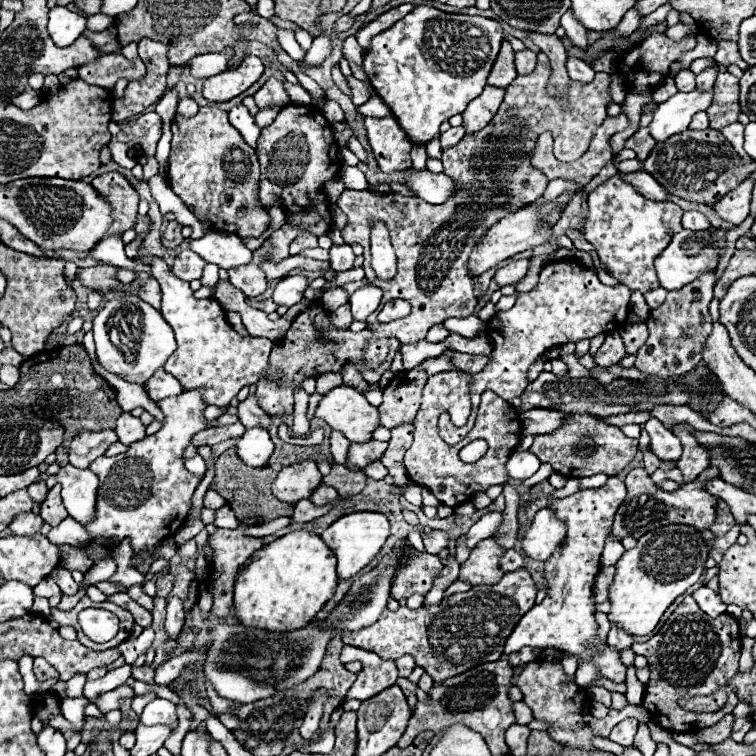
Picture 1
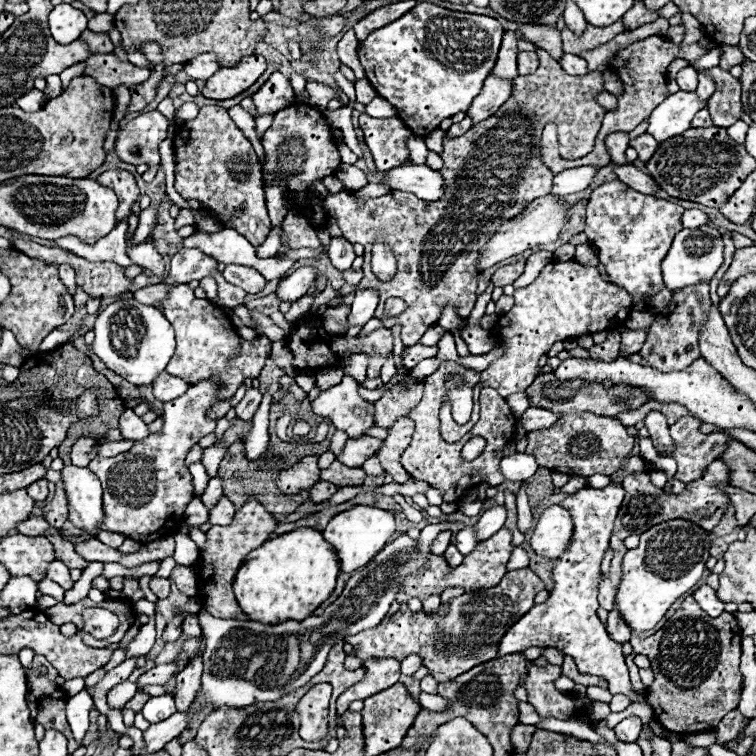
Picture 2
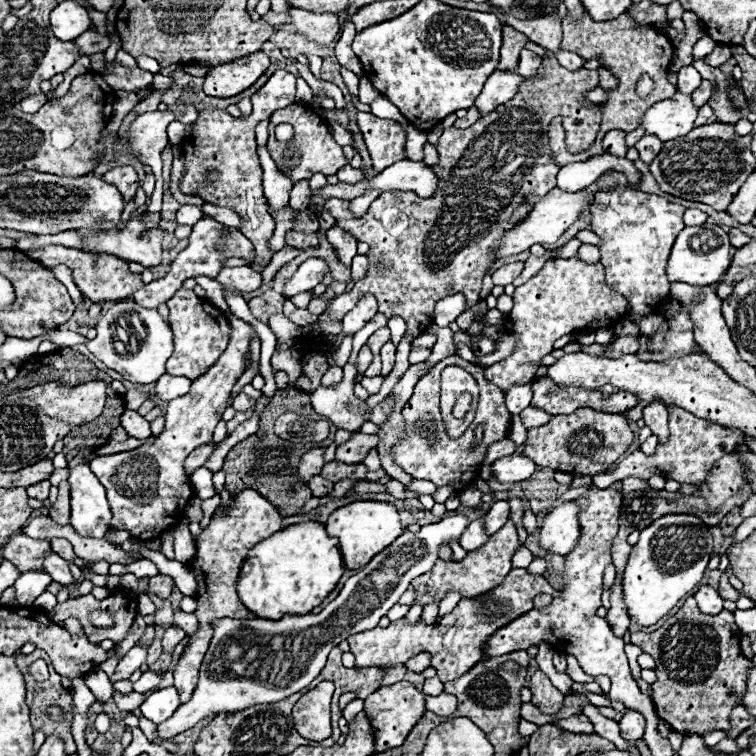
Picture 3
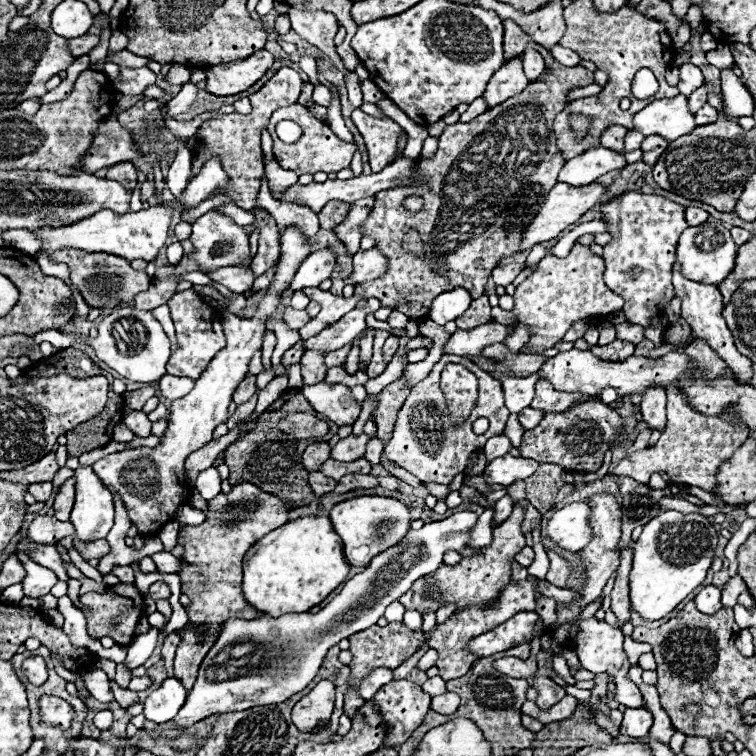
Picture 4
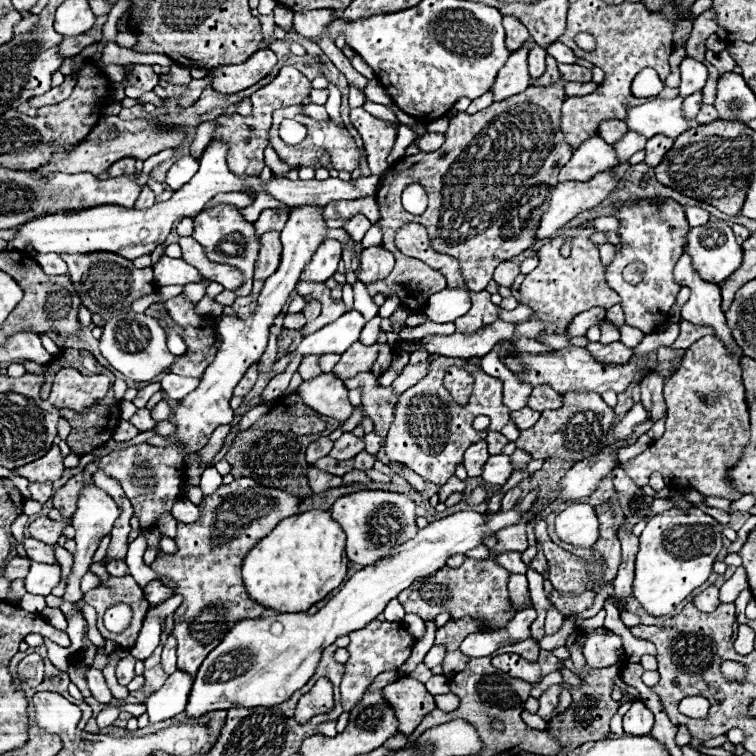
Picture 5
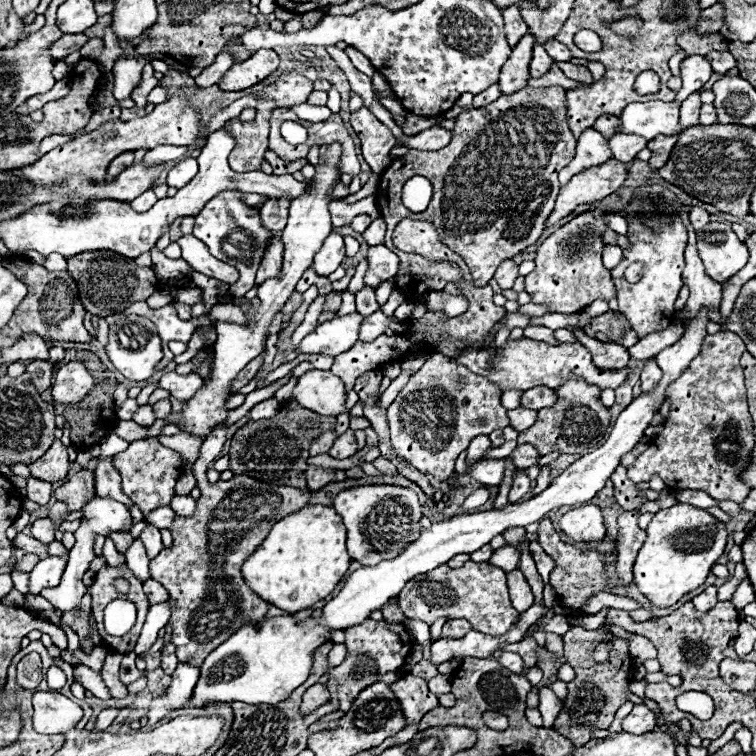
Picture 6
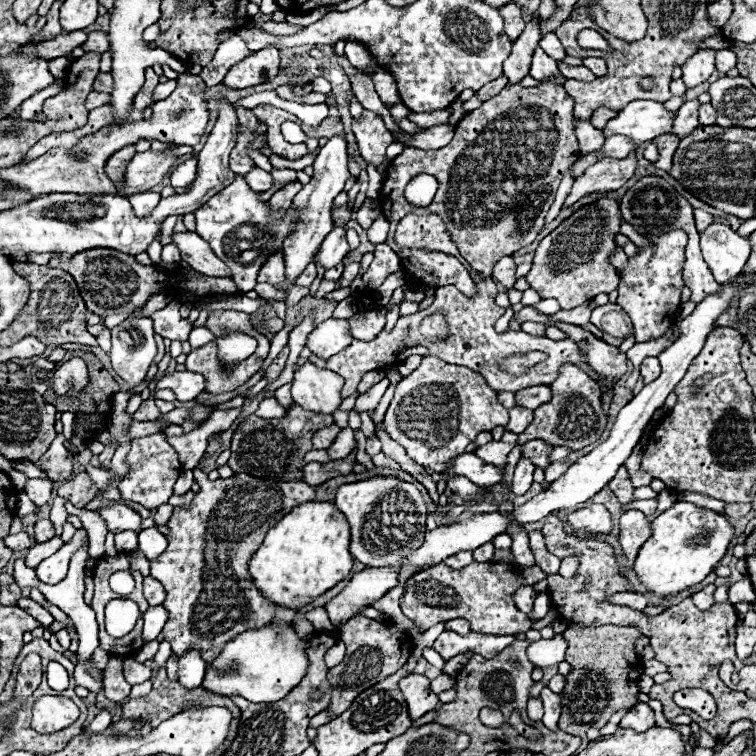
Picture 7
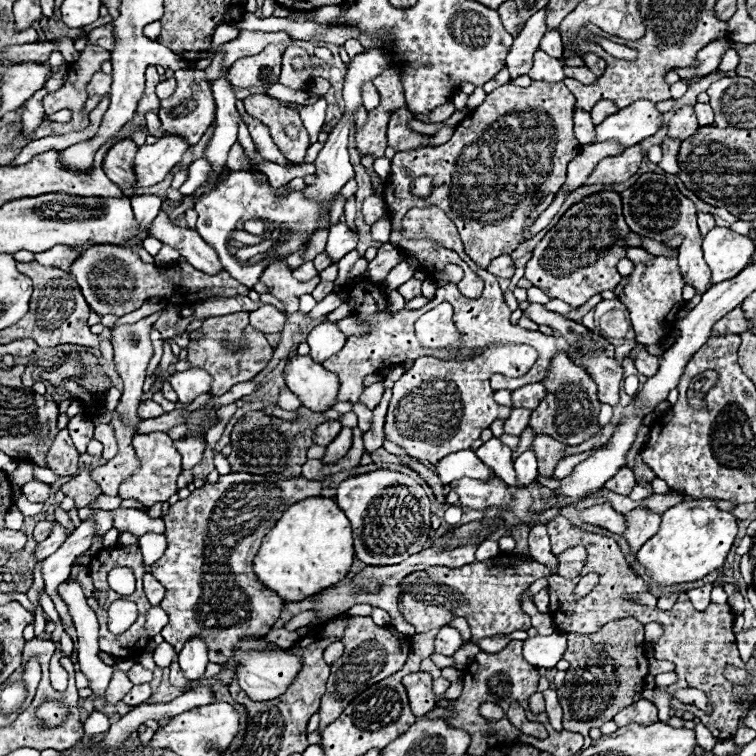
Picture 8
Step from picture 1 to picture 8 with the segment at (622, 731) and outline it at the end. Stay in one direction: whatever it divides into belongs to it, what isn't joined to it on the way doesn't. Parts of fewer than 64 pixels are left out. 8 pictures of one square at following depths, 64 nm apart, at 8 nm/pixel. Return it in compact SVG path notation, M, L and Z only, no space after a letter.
M638 700L636 704L620 710L616 716L614 716L614 722L618 726L626 726L626 724L652 724L656 722L658 716L656 716L656 706L648 700Z

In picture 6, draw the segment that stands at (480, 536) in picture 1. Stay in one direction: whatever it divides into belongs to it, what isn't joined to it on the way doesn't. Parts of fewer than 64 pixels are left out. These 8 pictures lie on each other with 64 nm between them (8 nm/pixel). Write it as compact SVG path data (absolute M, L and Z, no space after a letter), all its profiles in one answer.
M518 470L520 474L516 476L516 480L512 482L512 488L510 488L510 494L508 494L508 504L514 504L518 502L528 490L530 490L530 478L526 474L522 474L522 470Z

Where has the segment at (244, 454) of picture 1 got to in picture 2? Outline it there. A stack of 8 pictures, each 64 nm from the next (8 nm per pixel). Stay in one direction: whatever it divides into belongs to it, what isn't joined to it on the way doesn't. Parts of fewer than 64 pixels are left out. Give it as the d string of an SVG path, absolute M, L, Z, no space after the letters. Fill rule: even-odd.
M264 394L259 409L254 415L252 430L250 434L242 440L244 442L244 454L250 462L260 460L266 450L270 448L270 438L268 438L269 410L271 396ZM264 412L264 414L262 414ZM262 414L262 416L260 416Z

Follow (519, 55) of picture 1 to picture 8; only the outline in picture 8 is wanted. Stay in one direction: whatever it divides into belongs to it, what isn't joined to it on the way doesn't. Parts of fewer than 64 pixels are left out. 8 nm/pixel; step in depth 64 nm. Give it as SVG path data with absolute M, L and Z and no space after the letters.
M536 50L534 54L534 66L528 74L532 80L542 80L542 82L562 82L566 78L562 70L562 60L550 58L546 52Z

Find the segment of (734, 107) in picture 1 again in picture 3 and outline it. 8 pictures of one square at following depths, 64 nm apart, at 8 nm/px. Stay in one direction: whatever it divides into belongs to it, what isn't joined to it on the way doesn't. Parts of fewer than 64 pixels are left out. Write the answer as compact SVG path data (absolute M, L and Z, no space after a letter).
M694 60L692 66L702 74L702 78L706 78L714 84L714 94L708 100L708 106L714 110L716 120L722 124L736 124L742 118L742 112L736 112L736 108L732 108L732 96L728 92L728 84L732 80L728 76L724 76L724 72L720 68L706 66L702 60Z

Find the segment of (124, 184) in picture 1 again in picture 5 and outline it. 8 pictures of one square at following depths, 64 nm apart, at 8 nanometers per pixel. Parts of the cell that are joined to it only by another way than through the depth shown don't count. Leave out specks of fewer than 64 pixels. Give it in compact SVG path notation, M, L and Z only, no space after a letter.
M122 158L108 168L108 176L124 176L124 174L132 176L132 172L136 172L134 164L136 164L134 158Z

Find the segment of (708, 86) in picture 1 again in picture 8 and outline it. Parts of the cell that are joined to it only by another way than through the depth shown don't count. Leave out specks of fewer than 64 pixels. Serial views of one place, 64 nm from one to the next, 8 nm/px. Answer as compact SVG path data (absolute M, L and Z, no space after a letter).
M692 104L682 106L680 110L676 110L676 114L672 116L672 120L668 124L668 136L678 138L678 140L686 140L696 130L698 130L698 120L696 120Z

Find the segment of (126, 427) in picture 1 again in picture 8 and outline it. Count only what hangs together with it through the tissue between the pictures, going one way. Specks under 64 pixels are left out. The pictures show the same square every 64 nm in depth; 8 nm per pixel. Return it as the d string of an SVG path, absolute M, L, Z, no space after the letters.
M144 400L140 406L138 406L138 418L142 418L142 420L146 420L146 418L156 418L156 416L160 416L160 414L164 414L164 410L162 410L162 406L160 404L156 404L154 400Z

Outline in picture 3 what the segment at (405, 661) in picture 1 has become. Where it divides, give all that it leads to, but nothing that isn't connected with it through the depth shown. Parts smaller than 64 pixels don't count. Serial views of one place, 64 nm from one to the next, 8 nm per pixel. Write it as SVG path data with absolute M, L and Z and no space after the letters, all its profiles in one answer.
M426 652L416 654L416 656L412 656L408 662L404 662L404 666L406 666L406 670L410 670L410 672L422 672L424 668L430 666L430 654L426 654Z

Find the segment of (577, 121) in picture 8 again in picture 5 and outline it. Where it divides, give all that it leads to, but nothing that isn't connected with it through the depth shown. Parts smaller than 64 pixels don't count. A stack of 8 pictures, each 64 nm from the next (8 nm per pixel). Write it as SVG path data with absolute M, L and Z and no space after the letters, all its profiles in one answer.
M600 136L588 138L570 158L570 162L560 170L558 180L568 182L568 180L590 180L598 172L604 172L608 168L616 168L620 160L616 158L616 150L606 144Z

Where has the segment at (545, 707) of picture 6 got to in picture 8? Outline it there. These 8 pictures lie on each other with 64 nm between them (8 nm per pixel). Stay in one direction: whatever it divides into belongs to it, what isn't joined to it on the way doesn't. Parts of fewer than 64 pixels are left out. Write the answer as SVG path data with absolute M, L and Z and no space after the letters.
M548 688L542 692L544 694L544 700L546 700L546 716L548 716L548 722L554 730L562 730L562 708L558 704L558 696L556 696L556 690Z

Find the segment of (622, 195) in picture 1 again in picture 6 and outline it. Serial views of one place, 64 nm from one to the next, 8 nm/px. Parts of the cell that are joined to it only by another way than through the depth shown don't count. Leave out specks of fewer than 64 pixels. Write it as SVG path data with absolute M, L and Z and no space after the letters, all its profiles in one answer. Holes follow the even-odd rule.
M674 216L670 224L664 228L648 228L640 224L640 220L626 220L628 222L628 240L630 246L624 250L624 256L616 268L610 270L614 286L618 290L618 306L620 312L626 316L632 330L638 332L640 338L652 332L662 332L672 322L674 302L678 298L682 284L682 268L684 268L684 248L688 242L688 228L680 224L680 218ZM632 262L644 264L644 276L640 282L630 284L624 280L624 270Z

